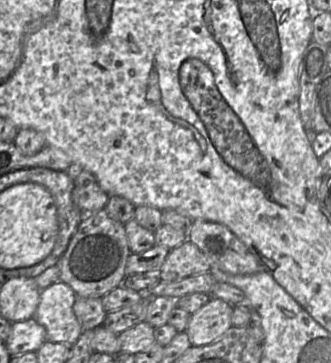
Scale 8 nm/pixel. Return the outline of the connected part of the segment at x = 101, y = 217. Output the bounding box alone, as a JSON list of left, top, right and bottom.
[59,209,130,298]

